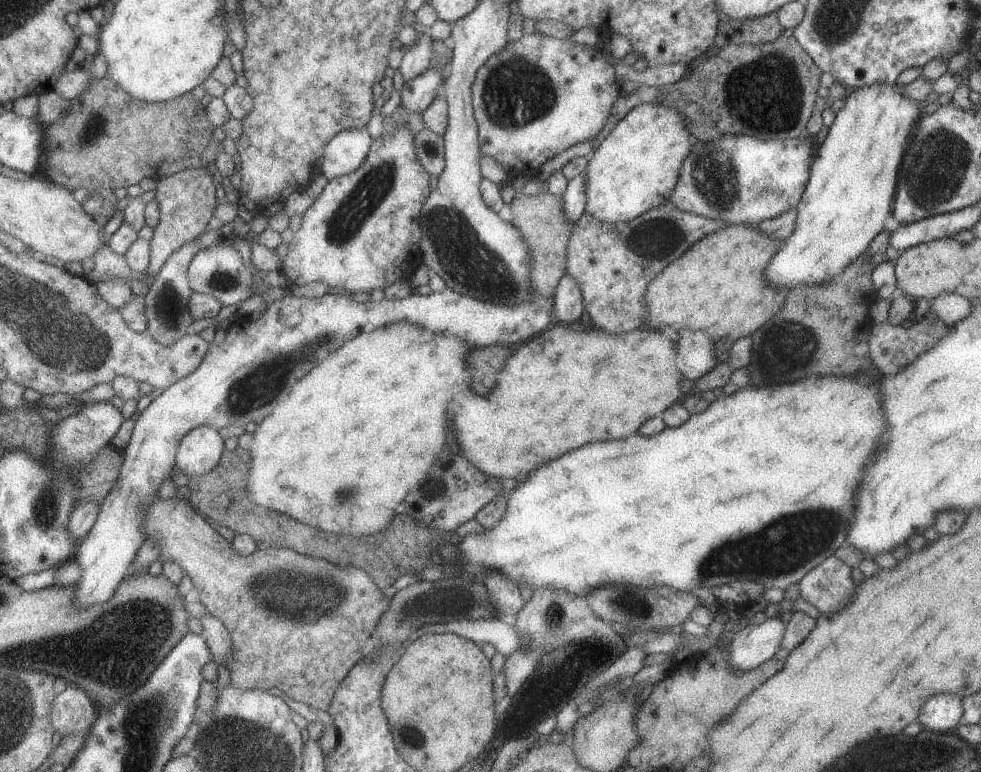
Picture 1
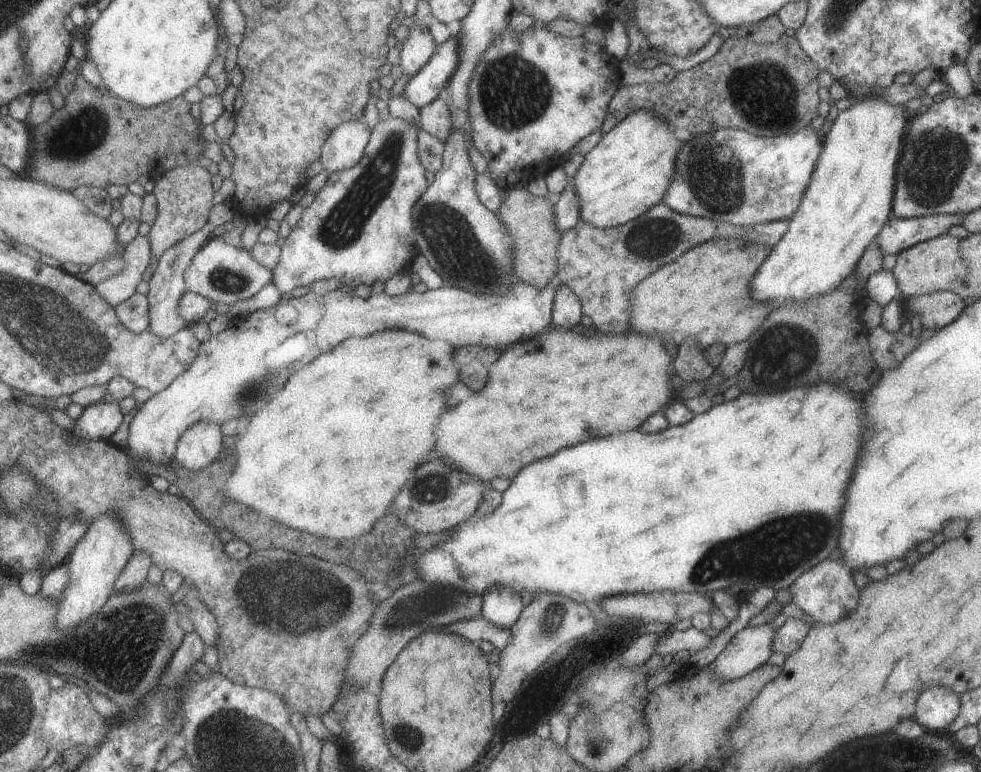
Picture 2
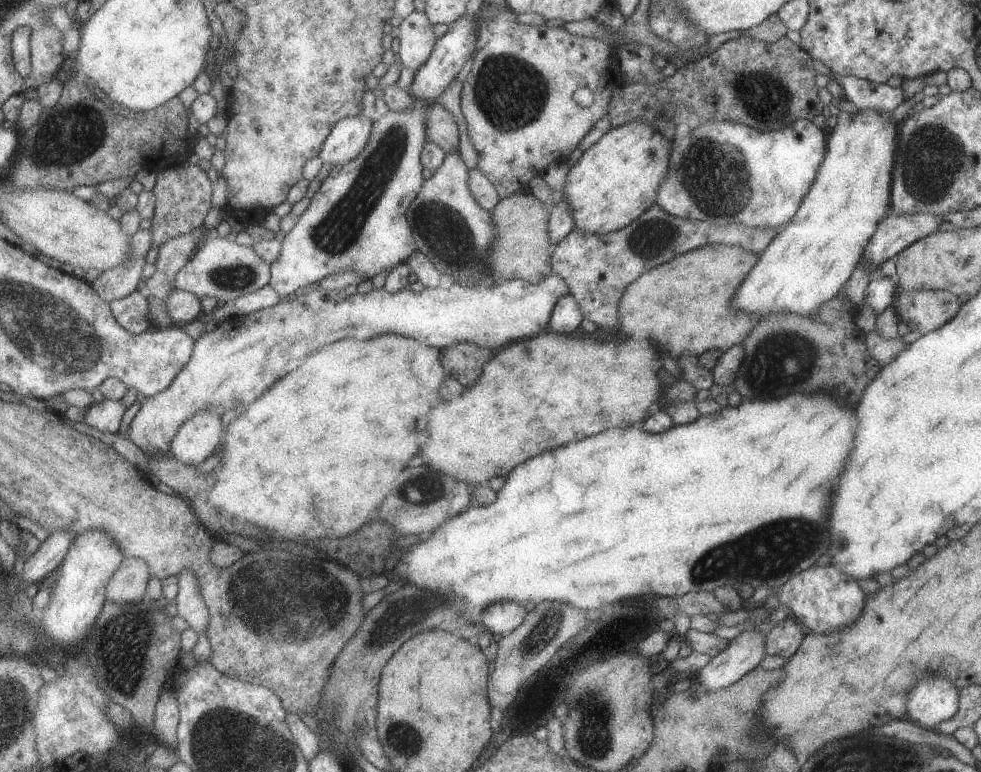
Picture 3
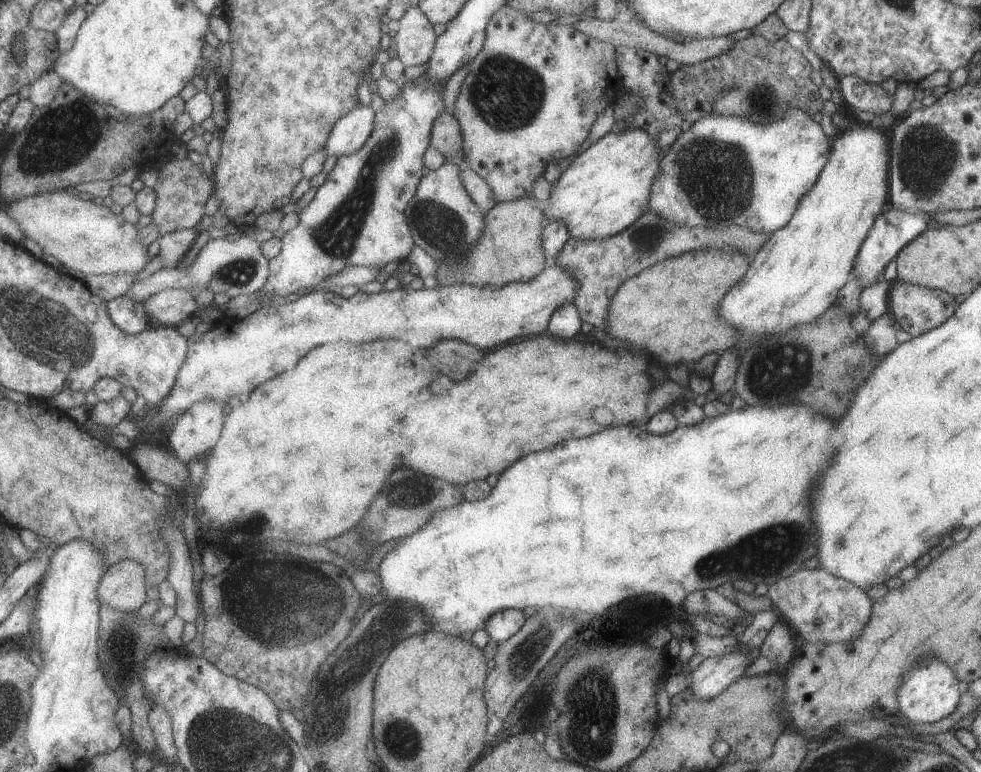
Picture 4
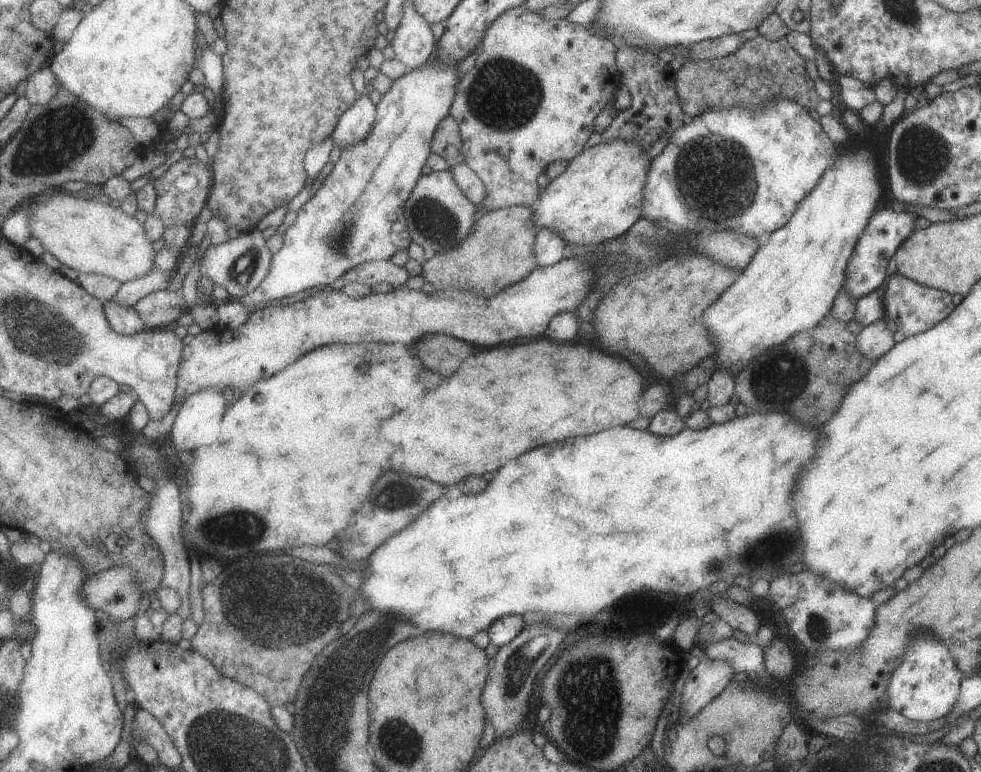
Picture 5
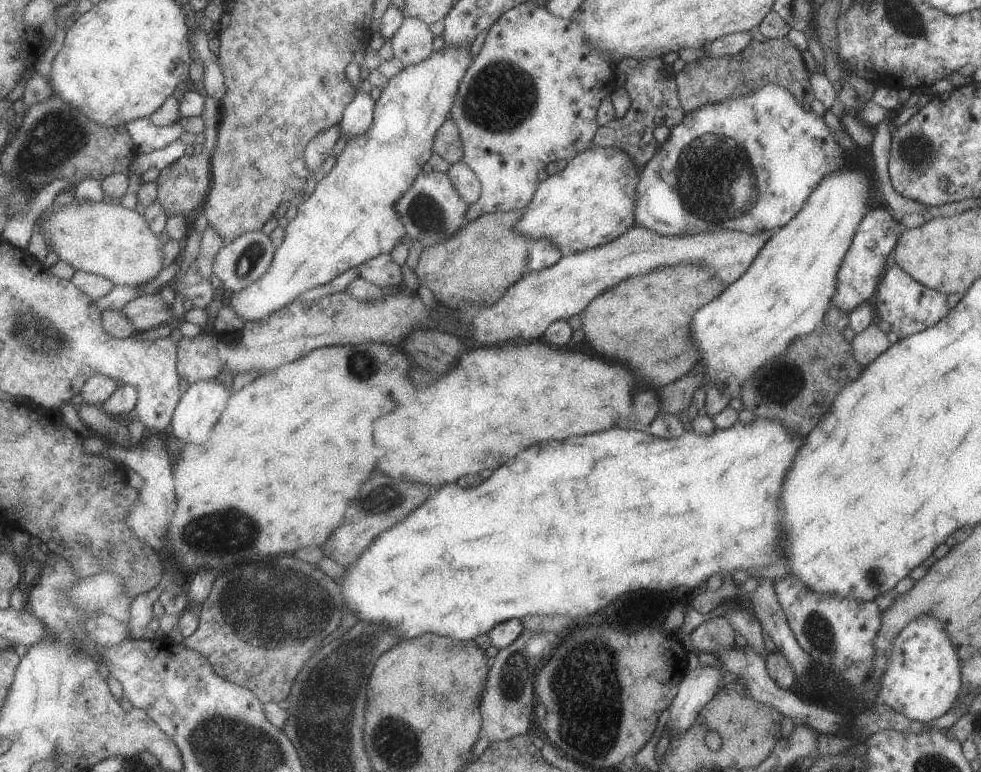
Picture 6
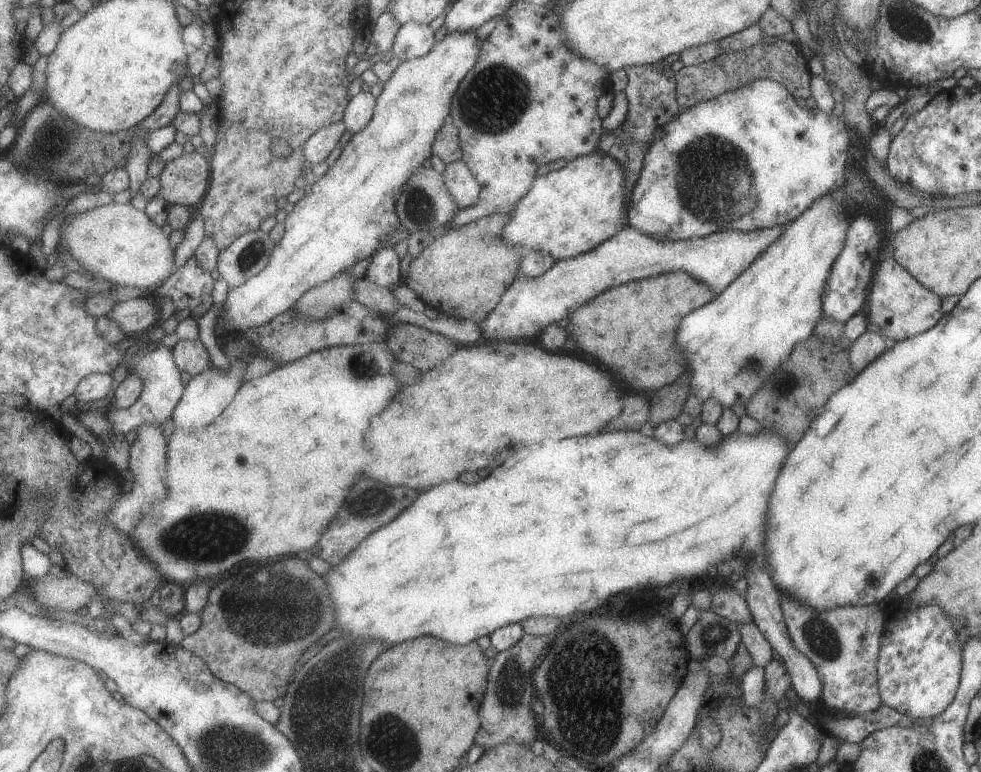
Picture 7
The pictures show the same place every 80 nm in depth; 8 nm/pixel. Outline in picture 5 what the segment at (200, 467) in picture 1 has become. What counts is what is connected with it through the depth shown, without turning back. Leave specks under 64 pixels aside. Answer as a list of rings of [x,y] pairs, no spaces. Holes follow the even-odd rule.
[[[211,387],[190,396],[180,407],[170,432],[175,448],[179,451],[187,450],[191,453],[202,446],[215,444],[221,436],[224,418],[230,404],[223,397],[223,393],[215,391]]]

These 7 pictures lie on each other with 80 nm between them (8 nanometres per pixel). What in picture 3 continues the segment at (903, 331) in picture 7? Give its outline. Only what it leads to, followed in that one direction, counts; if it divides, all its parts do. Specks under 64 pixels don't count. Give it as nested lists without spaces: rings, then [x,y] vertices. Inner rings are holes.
[[[898,288],[898,293],[893,302],[893,308],[899,321],[904,322],[909,331],[916,331],[919,334],[934,331],[957,314],[960,304],[955,295],[944,290],[921,289],[920,291],[903,291]]]

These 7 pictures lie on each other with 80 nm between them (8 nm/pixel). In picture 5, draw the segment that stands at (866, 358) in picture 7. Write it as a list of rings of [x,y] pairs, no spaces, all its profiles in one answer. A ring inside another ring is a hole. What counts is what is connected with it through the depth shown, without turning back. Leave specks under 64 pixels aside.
[[[877,319],[864,326],[856,334],[854,341],[858,351],[864,357],[875,361],[895,344],[891,336],[891,331],[887,329],[887,320]]]

